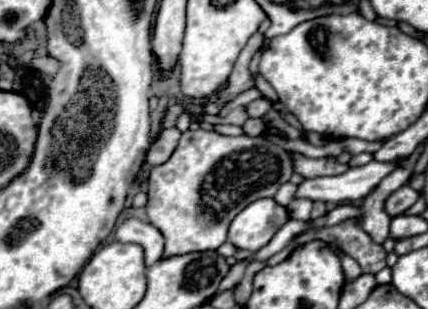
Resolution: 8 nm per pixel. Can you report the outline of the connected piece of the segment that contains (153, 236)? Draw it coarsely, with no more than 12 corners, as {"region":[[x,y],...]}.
{"region":[[128,218],[116,228],[118,242],[144,248],[152,266],[164,250],[164,236],[148,222]]}

